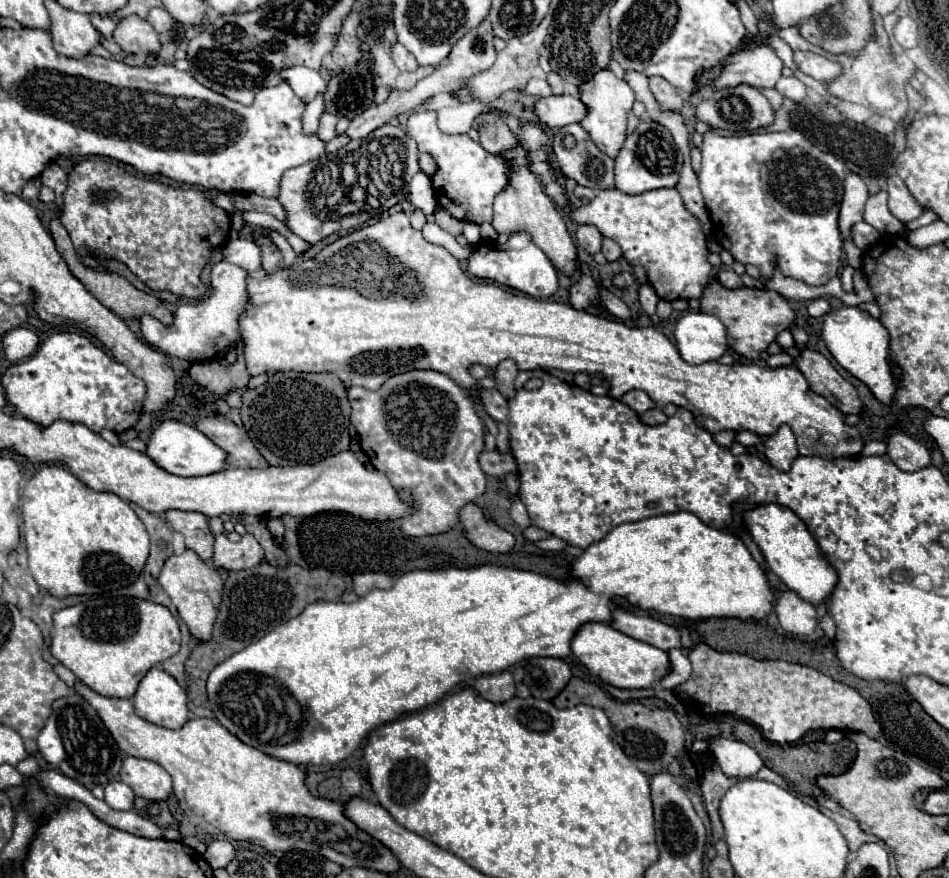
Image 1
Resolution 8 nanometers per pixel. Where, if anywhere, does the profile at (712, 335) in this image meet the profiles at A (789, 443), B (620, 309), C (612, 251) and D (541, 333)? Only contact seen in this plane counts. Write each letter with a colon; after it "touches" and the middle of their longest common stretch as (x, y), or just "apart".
A: apart
B: apart
C: apart
D: touches (689, 362)

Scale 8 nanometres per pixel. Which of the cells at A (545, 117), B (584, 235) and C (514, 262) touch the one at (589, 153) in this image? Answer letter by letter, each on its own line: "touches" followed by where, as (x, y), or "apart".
A: touches (569, 124)
B: apart
C: apart

